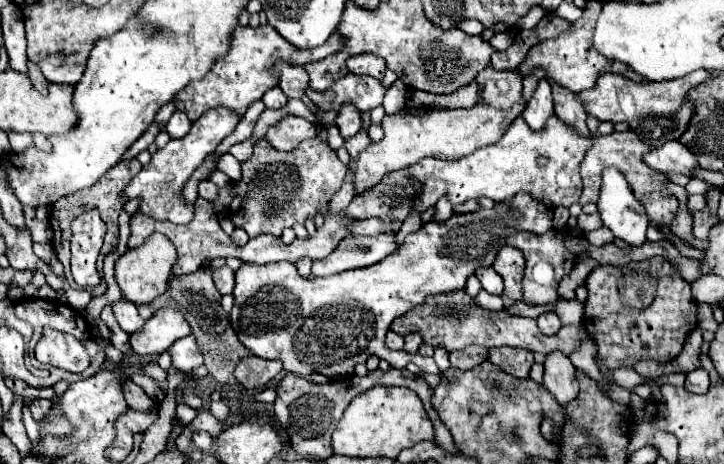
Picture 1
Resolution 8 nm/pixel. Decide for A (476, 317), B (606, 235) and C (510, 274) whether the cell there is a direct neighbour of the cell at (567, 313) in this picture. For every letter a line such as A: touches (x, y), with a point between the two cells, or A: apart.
A: touches (572, 324)
B: apart
C: apart

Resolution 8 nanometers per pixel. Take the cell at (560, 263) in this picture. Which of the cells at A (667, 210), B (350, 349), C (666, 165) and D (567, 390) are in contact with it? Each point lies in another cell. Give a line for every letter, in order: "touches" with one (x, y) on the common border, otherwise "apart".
A: apart
B: touches (526, 230)
C: apart
D: apart

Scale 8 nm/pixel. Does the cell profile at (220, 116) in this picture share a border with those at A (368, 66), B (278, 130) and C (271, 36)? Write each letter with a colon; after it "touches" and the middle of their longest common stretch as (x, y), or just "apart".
A: apart
B: apart
C: touches (216, 107)

